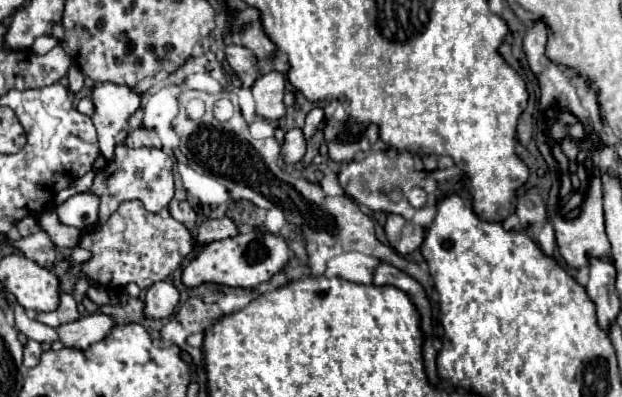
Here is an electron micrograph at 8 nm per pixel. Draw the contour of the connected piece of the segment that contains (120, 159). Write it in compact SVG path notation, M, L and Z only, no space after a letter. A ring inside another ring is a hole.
M125 144L115 148L113 160L95 174L91 192L101 198L99 222L97 228L117 210L117 206L125 200L141 200L149 212L161 212L169 206L173 198L173 162L171 158L157 148L129 148Z

